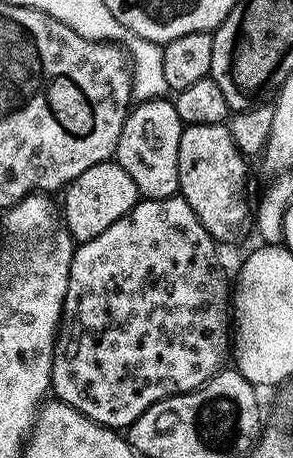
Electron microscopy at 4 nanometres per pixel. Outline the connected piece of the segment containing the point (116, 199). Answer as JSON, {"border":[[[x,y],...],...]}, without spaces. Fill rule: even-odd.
{"border":[[[115,162],[96,164],[91,166],[91,170],[83,170],[83,174],[79,174],[79,178],[72,180],[64,189],[64,196],[63,223],[77,244],[86,244],[91,242],[91,238],[99,238],[107,226],[126,216],[139,199],[135,182],[131,182],[131,174],[127,174],[127,170]]]}

